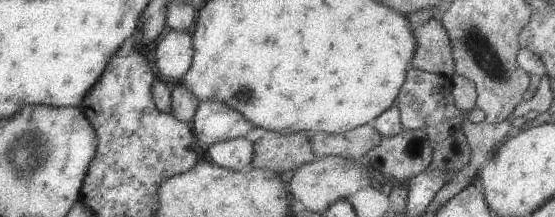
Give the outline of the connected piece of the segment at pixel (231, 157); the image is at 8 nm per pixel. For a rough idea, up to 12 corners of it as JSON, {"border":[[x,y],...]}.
{"border":[[239,136],[207,146],[211,163],[239,171],[249,167],[252,143]]}

